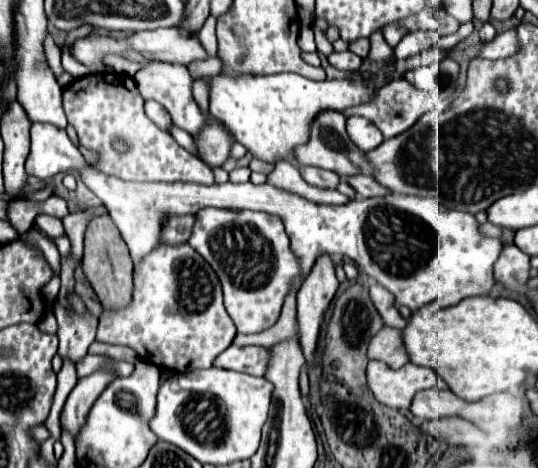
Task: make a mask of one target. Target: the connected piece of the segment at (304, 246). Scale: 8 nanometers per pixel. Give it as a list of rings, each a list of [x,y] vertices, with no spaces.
[[[33,123],[31,133],[31,153],[25,163],[27,175],[47,181],[57,173],[79,169],[83,183],[101,199],[113,223],[119,227],[135,265],[159,245],[157,235],[165,213],[197,213],[205,207],[225,207],[267,211],[281,217],[291,249],[297,253],[305,273],[311,271],[311,265],[323,253],[349,257],[359,269],[389,289],[399,305],[405,305],[411,311],[433,301],[451,307],[465,297],[487,295],[495,281],[493,265],[501,255],[501,239],[483,235],[479,231],[481,223],[473,213],[447,209],[435,197],[391,193],[361,201],[353,199],[345,205],[325,205],[269,183],[253,185],[247,181],[211,187],[189,183],[127,183],[117,177],[105,177],[87,165],[65,129],[49,123]]]

